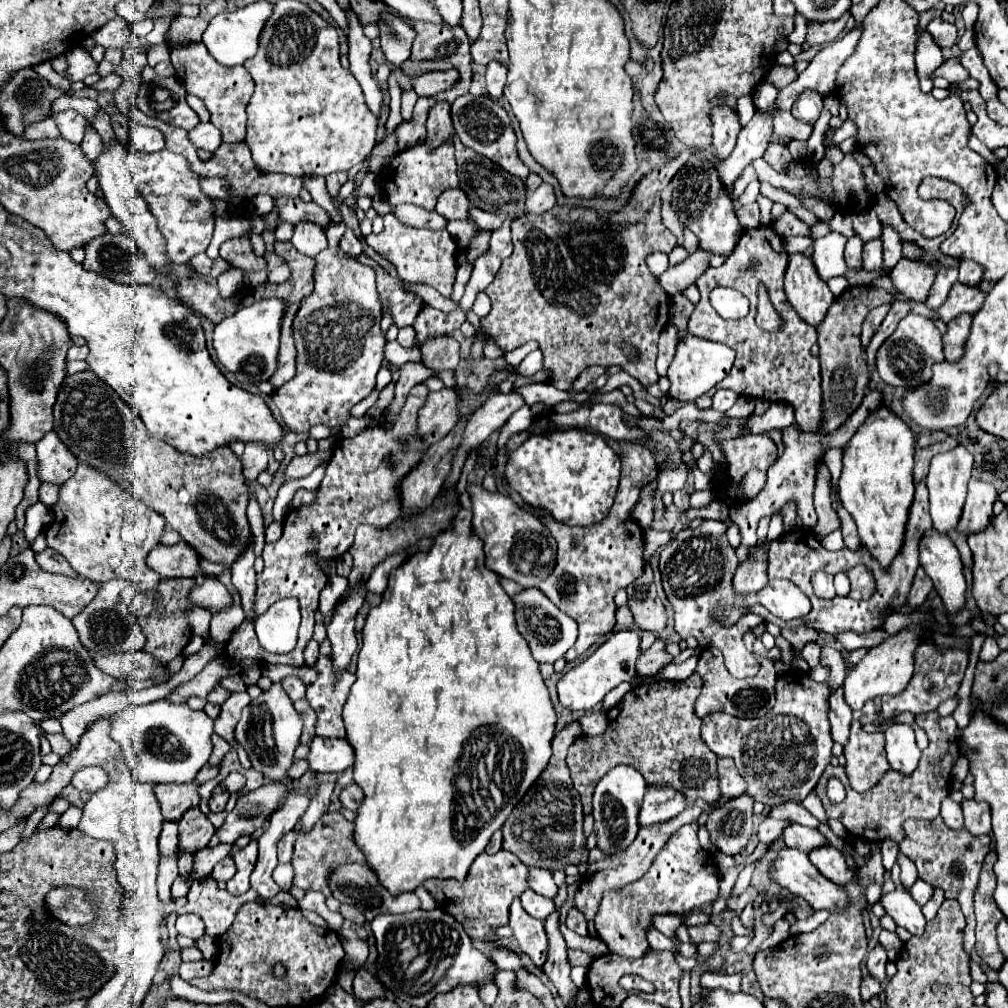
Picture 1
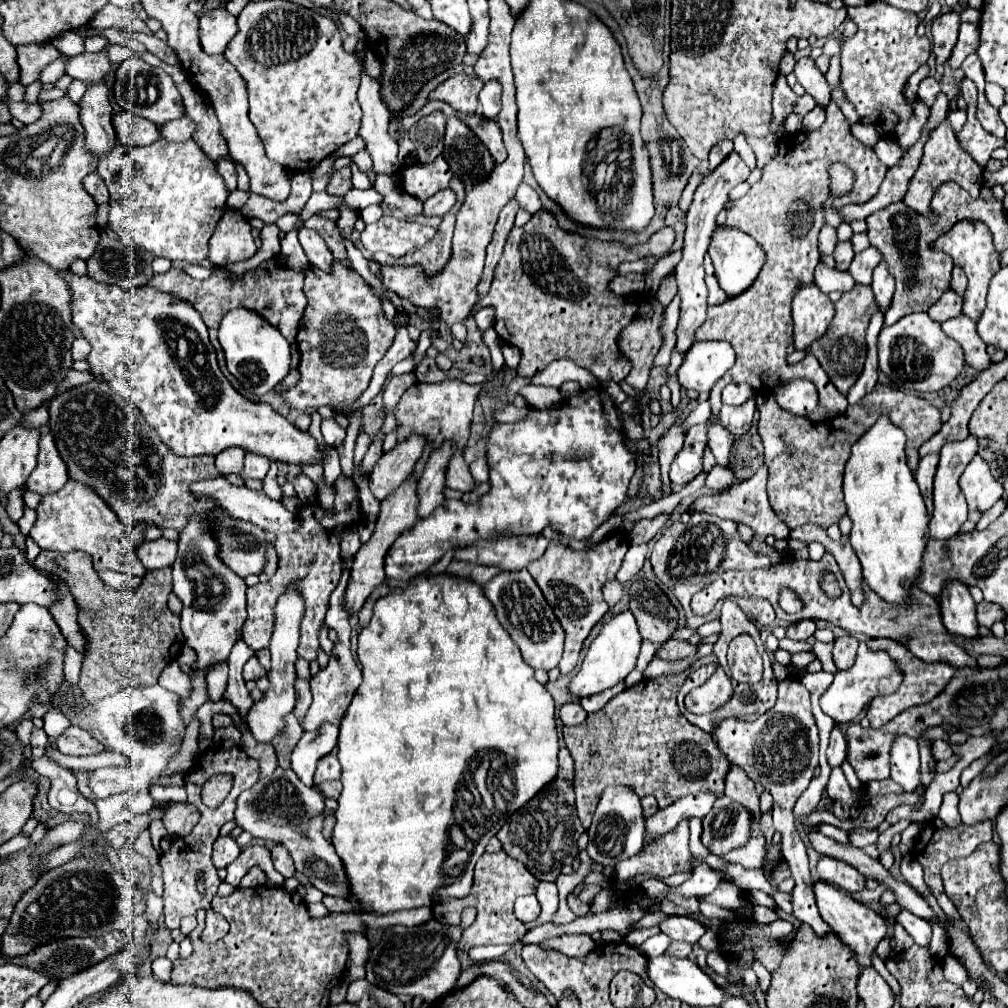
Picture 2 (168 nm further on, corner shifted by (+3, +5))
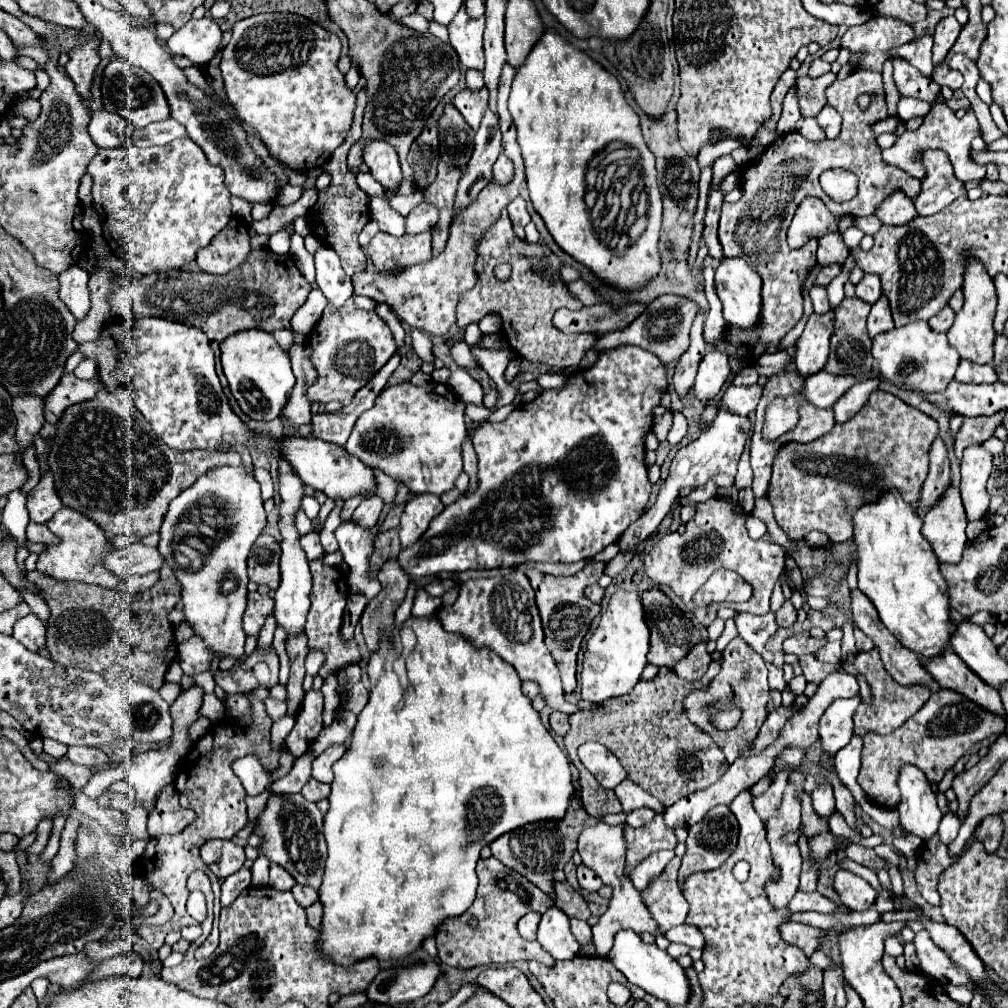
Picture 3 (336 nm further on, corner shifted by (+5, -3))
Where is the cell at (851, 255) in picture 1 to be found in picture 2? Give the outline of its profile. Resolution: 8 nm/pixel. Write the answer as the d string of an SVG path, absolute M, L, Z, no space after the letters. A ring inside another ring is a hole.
M838 242L836 250L834 250L834 260L836 260L836 270L848 270L852 258L854 258L854 250L850 242Z

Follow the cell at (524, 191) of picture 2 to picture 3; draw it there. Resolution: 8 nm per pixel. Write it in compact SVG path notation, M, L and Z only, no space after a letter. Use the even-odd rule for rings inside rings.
M522 196L514 198L510 204L508 204L508 214L510 214L510 220L512 224L520 224L520 226L526 226L530 222L530 214L526 210L526 202Z

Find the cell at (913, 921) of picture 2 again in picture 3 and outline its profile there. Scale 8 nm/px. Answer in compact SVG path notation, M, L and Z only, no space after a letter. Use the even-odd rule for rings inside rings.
M922 930L922 932L918 932L918 934L914 936L914 946L916 946L918 960L920 960L920 968L922 968L922 972L924 972L926 976L936 978L936 980L938 980L940 976L946 976L952 984L964 984L964 986L974 988L974 986L970 984L966 972L960 970L960 968L956 968L956 966L948 960L948 956L932 942L932 938L928 936L926 930Z

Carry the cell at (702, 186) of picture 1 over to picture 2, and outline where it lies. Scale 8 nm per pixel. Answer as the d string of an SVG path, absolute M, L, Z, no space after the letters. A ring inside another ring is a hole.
M720 226L714 230L708 254L710 254L712 264L714 264L714 276L728 298L738 296L752 286L752 282L758 278L760 268L762 268L764 258L766 258L766 254L762 252L760 244L754 238L750 238L748 234L744 234L736 228L728 228L728 226Z

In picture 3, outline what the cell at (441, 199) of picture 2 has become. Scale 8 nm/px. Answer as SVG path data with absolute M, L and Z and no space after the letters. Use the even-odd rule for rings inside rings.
M422 202L406 216L406 234L420 234L432 230L436 220L438 220L438 208L432 208L430 204Z

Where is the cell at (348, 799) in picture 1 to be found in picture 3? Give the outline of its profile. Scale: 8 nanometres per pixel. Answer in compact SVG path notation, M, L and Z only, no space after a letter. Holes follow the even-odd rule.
M314 778L308 780L308 784L302 788L302 796L310 802L318 802L318 800L324 800L330 796L330 784L322 784Z

